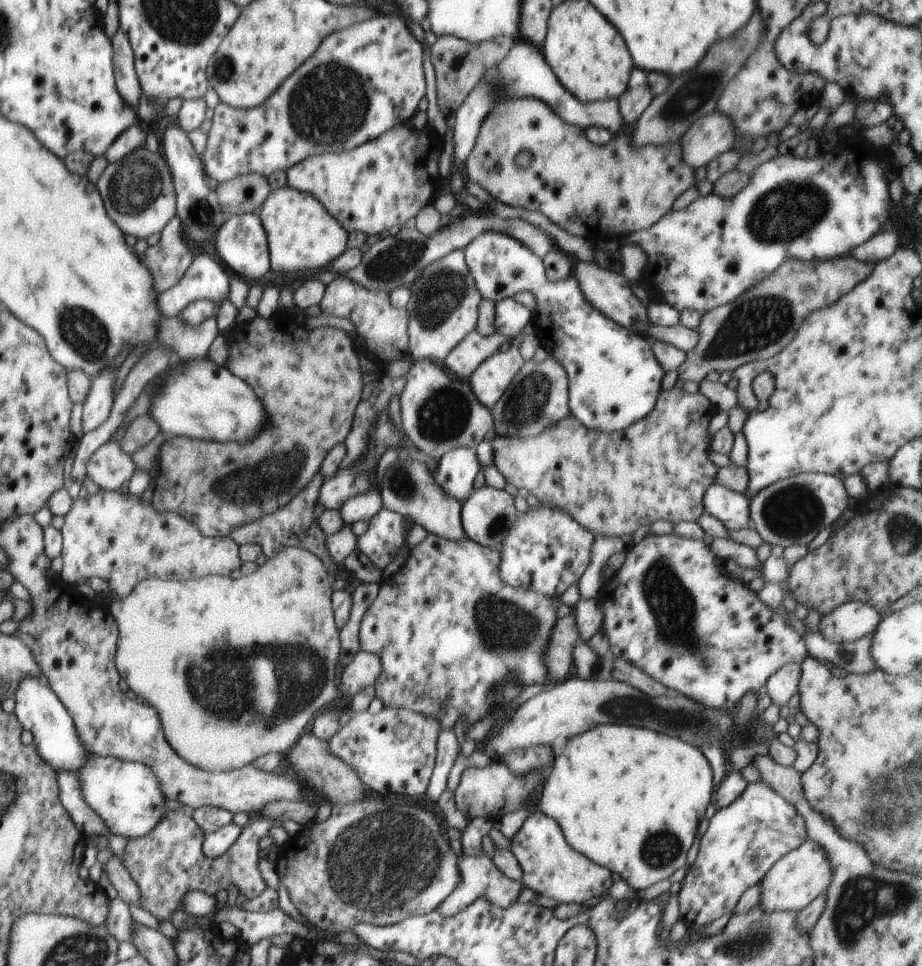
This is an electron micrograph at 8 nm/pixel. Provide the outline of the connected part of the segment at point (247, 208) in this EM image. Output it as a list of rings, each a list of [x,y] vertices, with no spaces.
[[[248,172],[218,184],[214,192],[225,214],[241,215],[257,212],[270,191],[268,177]]]

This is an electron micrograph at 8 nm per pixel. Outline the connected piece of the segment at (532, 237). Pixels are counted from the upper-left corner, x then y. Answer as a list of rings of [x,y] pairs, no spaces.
[[[494,213],[490,216],[464,214],[457,219],[447,220],[440,230],[427,237],[418,229],[409,229],[405,226],[392,233],[386,233],[380,241],[364,249],[360,264],[346,271],[344,276],[356,281],[356,284],[361,284],[364,288],[384,291],[388,294],[394,289],[410,288],[423,268],[453,250],[464,250],[479,234],[488,231],[499,232],[516,239],[534,251],[534,254],[541,259],[554,248],[551,238],[544,231],[522,219],[505,219]]]

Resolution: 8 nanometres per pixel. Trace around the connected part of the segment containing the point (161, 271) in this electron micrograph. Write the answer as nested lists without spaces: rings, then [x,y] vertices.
[[[176,214],[161,230],[158,243],[138,255],[138,260],[151,272],[154,290],[159,295],[180,282],[194,255],[185,240],[182,221]]]

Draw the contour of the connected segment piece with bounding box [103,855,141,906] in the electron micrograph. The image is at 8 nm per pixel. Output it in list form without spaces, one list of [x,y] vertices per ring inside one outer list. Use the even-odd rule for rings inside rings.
[[[112,855],[105,863],[104,872],[106,872],[108,881],[103,884],[110,889],[113,895],[120,897],[126,904],[141,906],[139,888],[122,860],[116,855]]]

